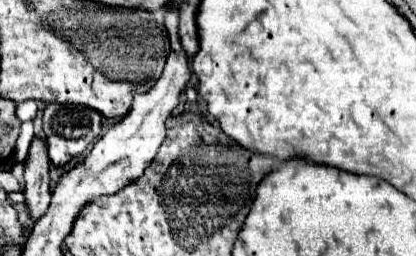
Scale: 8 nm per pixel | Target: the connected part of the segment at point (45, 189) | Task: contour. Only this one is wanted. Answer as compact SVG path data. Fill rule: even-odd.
M34 137L30 143L28 157L24 161L24 197L30 209L30 225L26 227L26 235L30 233L34 221L38 221L48 205L50 205L50 187L48 187L48 147L40 137Z

